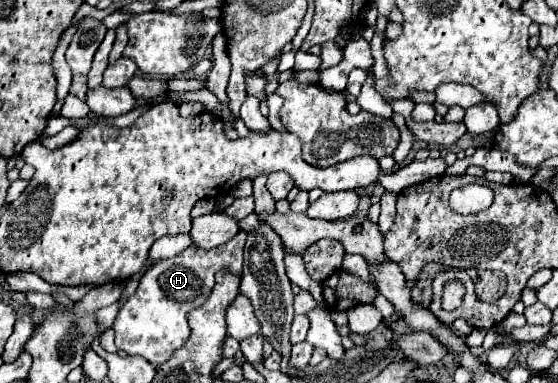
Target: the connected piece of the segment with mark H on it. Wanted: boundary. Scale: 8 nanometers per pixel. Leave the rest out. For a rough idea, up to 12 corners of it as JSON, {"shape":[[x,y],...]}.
{"shape":[[246,233],[190,245],[144,273],[112,325],[116,347],[160,365],[214,275],[242,277]]}

